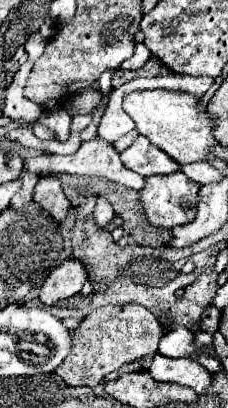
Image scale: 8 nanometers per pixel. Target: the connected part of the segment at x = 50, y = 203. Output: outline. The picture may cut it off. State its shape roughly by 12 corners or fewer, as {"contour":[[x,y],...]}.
{"contour":[[39,176],[33,200],[57,222],[71,206],[59,178]]}

